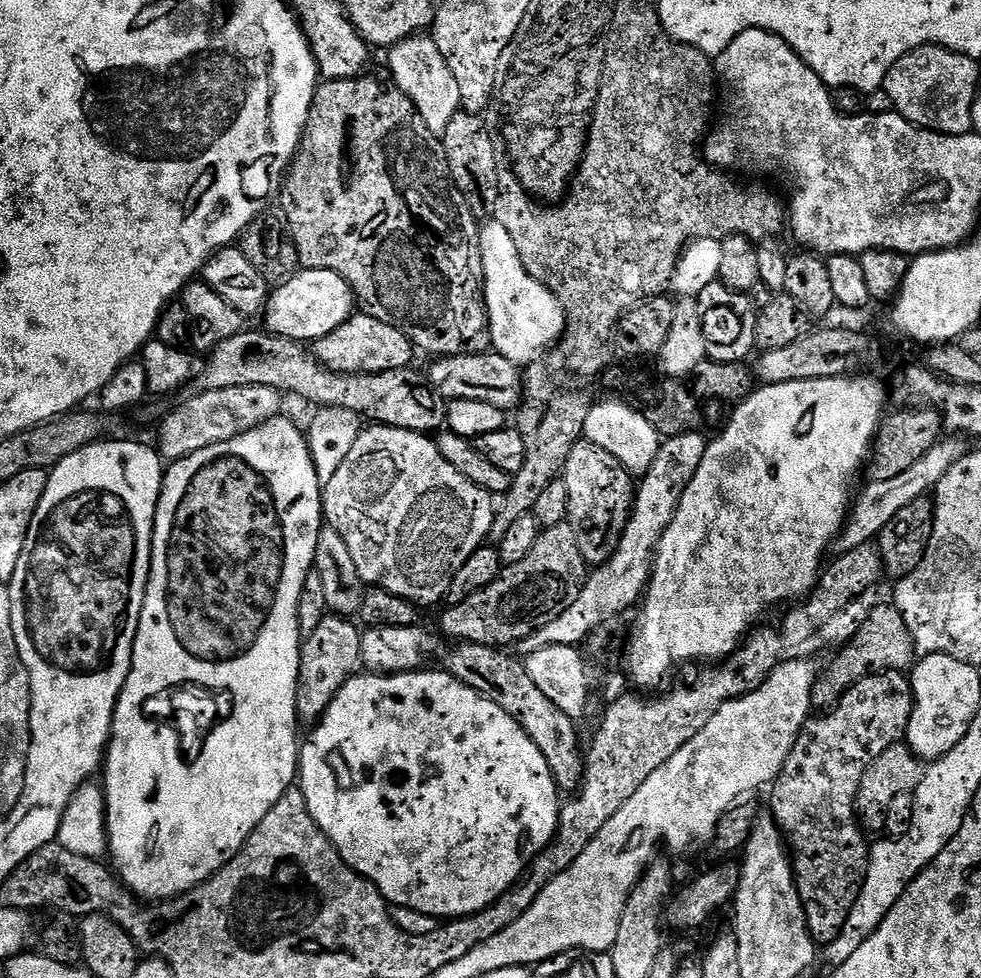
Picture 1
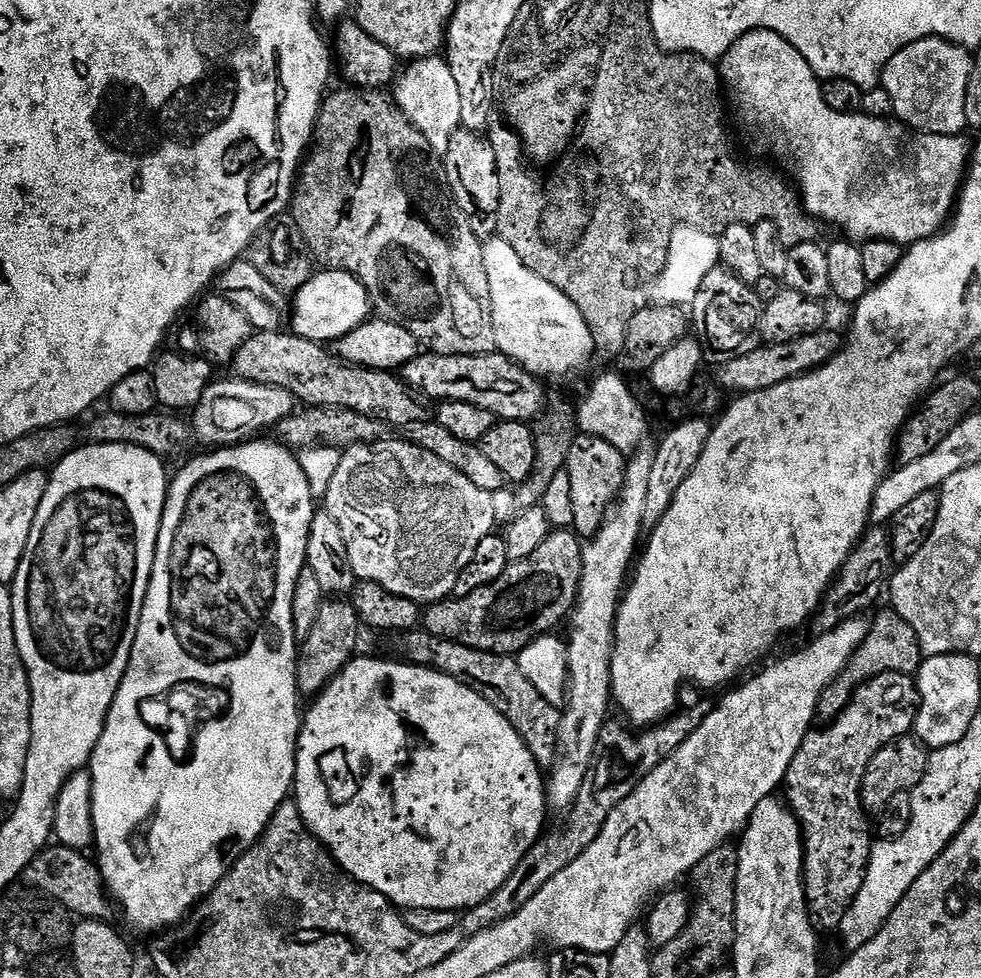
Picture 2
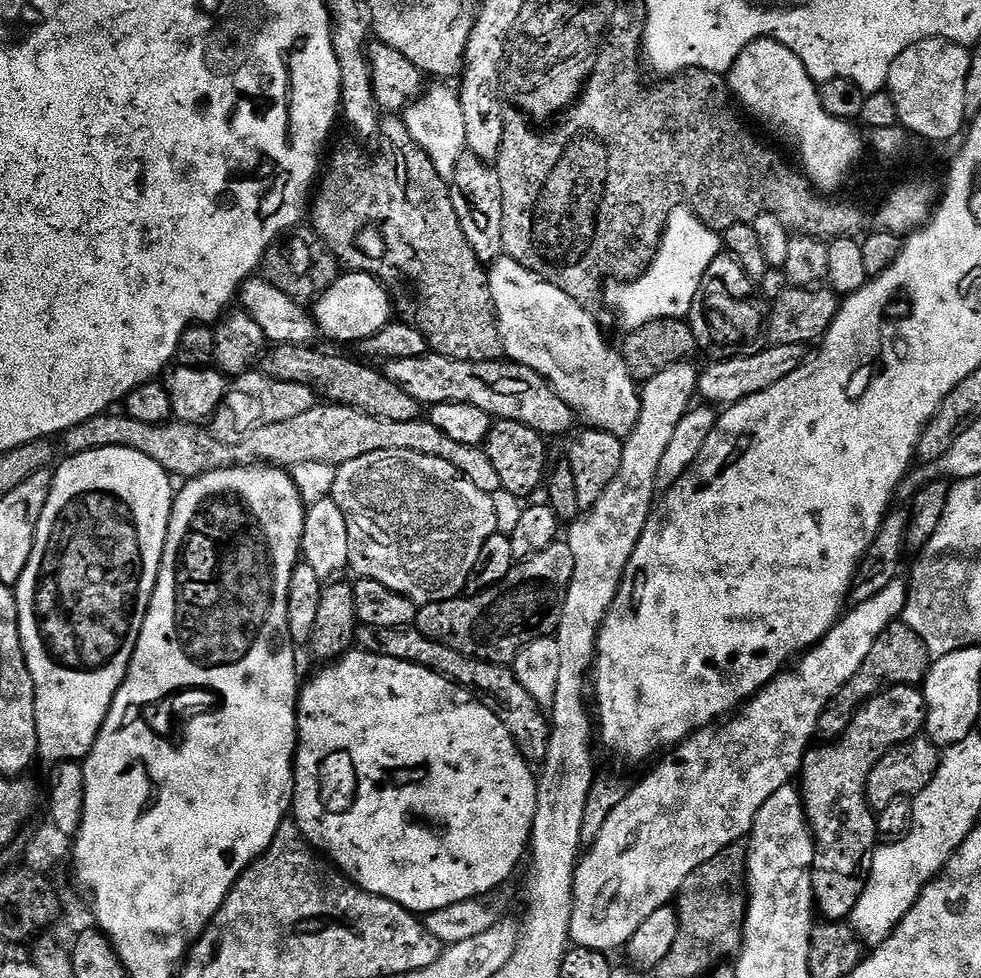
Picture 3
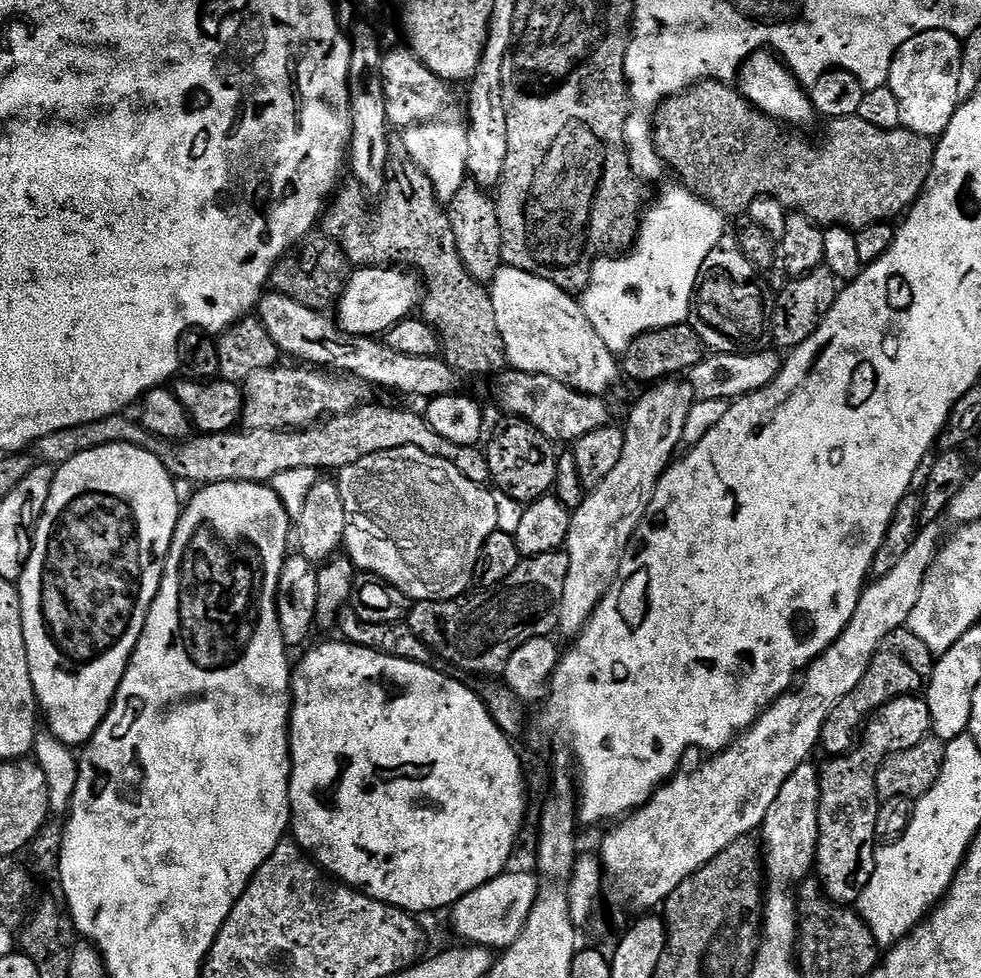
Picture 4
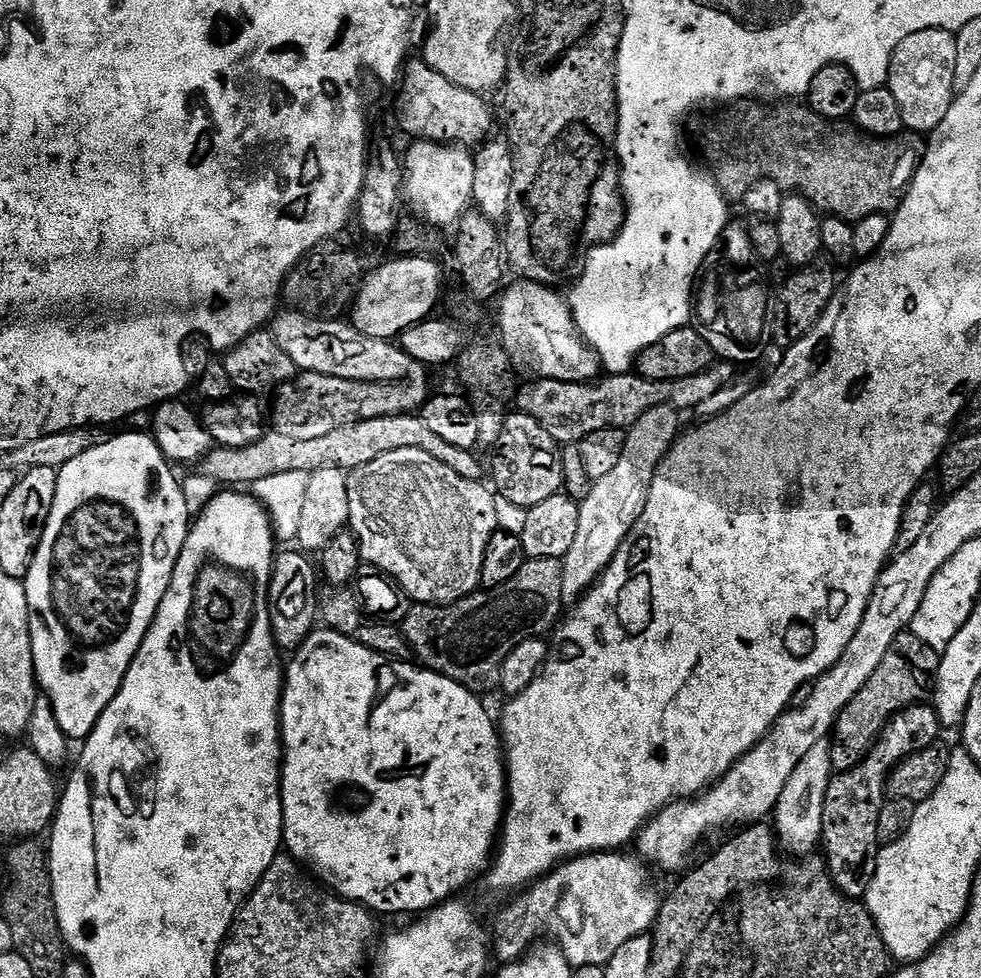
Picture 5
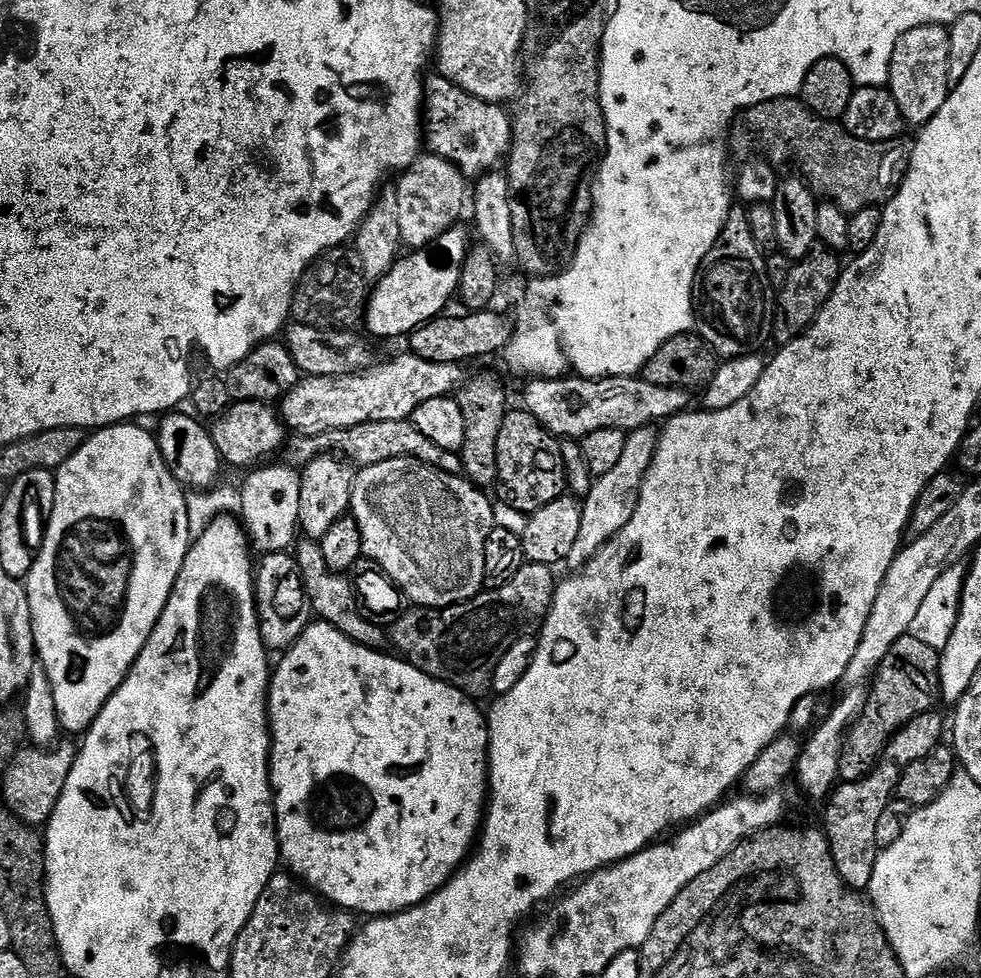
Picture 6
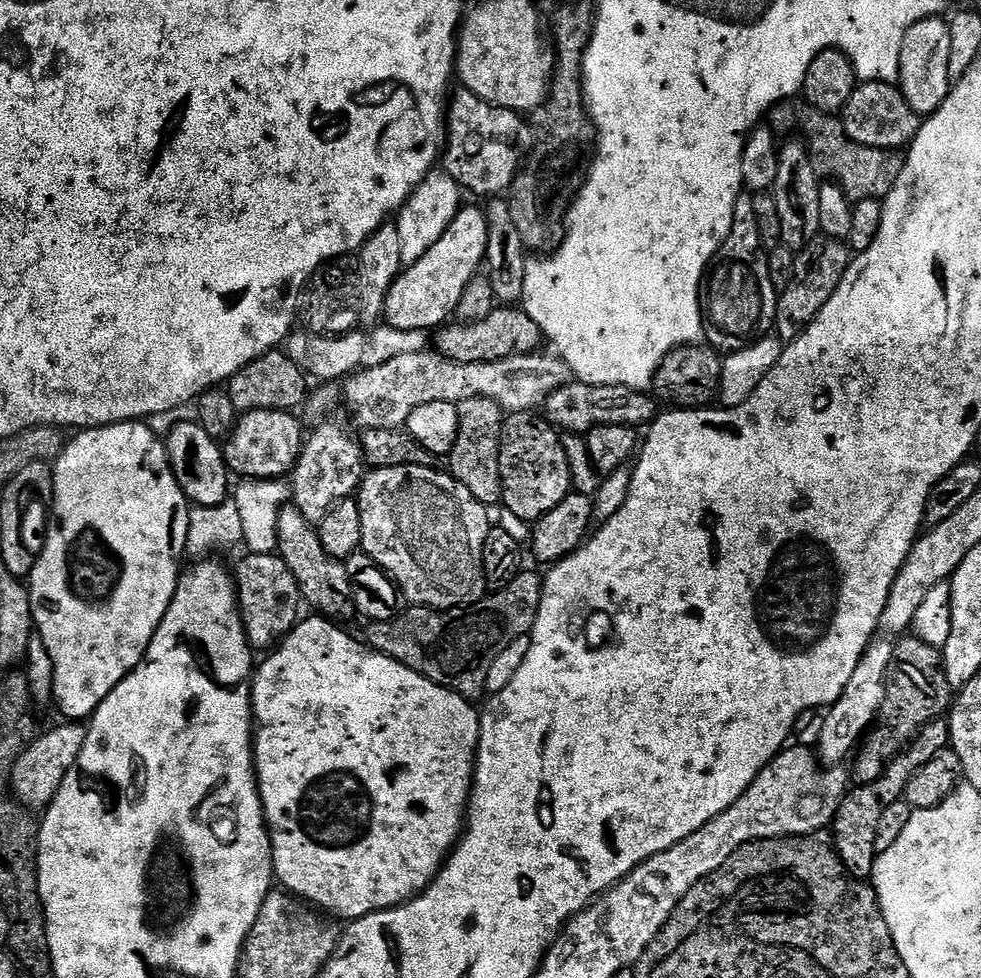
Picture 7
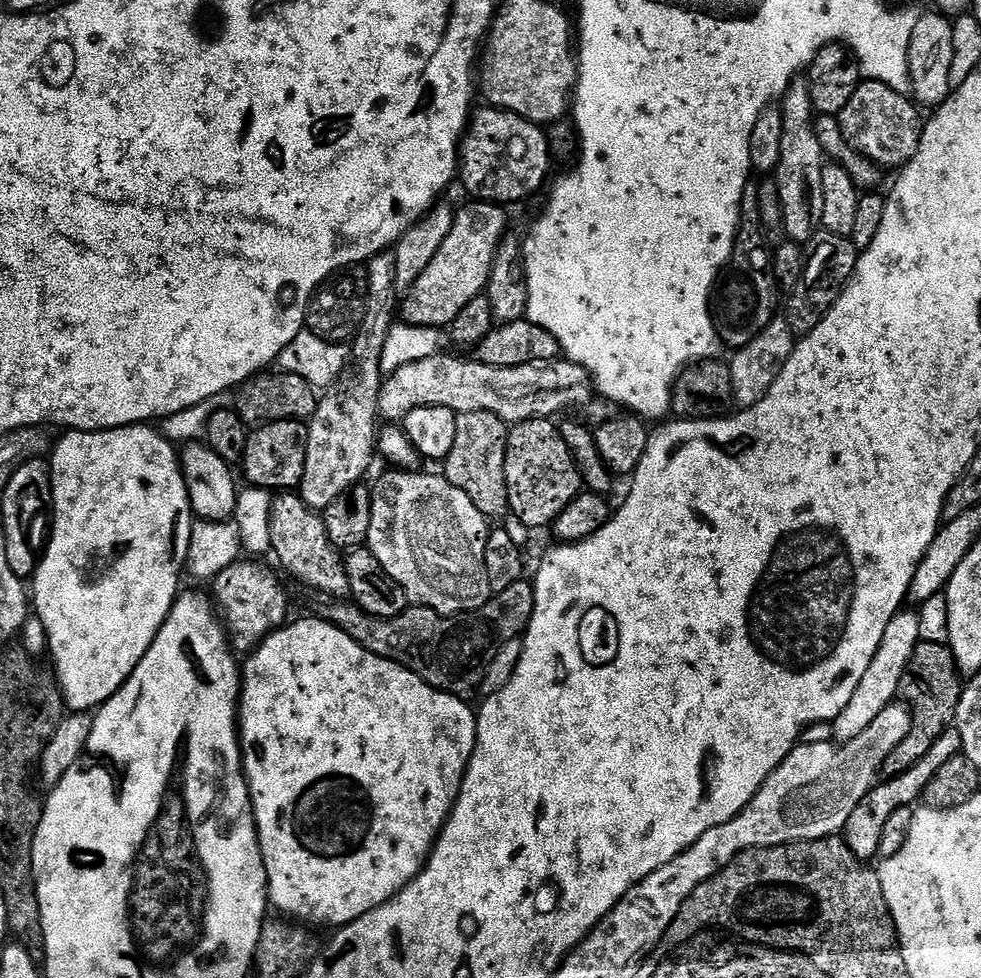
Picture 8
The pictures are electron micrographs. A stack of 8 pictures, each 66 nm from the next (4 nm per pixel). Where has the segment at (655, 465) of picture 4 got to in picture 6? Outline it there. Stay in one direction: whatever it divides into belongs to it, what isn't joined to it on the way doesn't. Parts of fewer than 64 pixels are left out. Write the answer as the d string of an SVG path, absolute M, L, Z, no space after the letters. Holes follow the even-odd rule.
M655 427L635 428L634 431L628 433L622 459L611 468L610 474L595 477L590 494L582 500L578 538L575 539L566 561L567 567L570 566L569 569L583 568L590 558L594 558L594 554L598 554L600 547L611 536L616 536L618 530L622 530L622 526L630 522L638 506L640 487L646 478L646 470L650 470L650 462L654 458L654 450L659 441L660 437Z

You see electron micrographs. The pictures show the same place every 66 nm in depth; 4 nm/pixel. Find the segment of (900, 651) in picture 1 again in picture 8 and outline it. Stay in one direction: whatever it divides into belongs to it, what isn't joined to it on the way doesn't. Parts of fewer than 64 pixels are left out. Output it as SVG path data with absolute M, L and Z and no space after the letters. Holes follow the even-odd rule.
M921 643L916 647L916 653L913 654L908 668L904 672L904 677L900 682L899 695L903 703L907 704L912 710L912 729L905 740L900 743L898 756L904 759L905 765L914 764L917 760L924 757L924 753L931 748L932 743L942 735L948 728L953 727L956 722L956 711L960 701L962 691L962 676L958 671L953 658L952 650L947 644L926 644Z

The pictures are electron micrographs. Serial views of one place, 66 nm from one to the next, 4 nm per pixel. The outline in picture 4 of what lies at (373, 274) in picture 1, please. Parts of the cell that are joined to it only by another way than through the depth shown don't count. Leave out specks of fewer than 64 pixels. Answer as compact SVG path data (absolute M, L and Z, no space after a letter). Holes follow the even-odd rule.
M403 163L391 165L386 195L379 201L380 224L372 221L364 205L364 189L356 182L349 182L331 197L322 217L323 231L342 246L353 266L403 266L418 274L426 289L422 296L422 318L436 329L436 335L440 337L444 363L461 377L495 377L505 371L508 360L489 289L477 282L466 266L462 266L451 220L438 203L432 183L415 164Z

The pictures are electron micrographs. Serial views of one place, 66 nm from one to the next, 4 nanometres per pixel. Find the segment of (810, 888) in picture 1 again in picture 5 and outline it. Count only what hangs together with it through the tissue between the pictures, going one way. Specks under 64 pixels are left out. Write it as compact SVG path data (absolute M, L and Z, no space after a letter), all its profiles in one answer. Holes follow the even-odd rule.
M928 702L912 704L888 721L859 764L854 764L848 772L833 775L826 790L826 806L822 814L822 855L836 889L843 896L864 897L872 875L876 873L878 814L886 799L885 784L889 771L912 753L935 745L940 740L940 732L942 725L935 707Z

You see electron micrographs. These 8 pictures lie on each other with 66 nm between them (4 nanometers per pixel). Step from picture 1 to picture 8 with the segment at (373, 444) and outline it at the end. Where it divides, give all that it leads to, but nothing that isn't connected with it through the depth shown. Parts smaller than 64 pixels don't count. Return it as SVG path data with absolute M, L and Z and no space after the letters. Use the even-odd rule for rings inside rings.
M388 470L377 484L371 485L370 534L366 547L381 563L384 575L404 591L413 605L432 608L444 616L473 612L486 606L494 594L486 574L489 521L458 486L445 480L443 475L431 476L424 471Z

